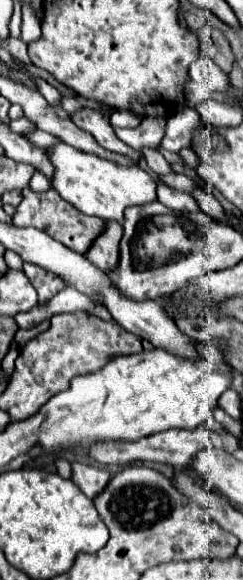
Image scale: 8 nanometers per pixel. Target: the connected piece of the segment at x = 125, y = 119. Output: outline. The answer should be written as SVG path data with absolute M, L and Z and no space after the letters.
M117 109L113 115L111 115L111 125L118 128L135 128L141 122L141 117L135 113L127 113L127 111L121 111Z

